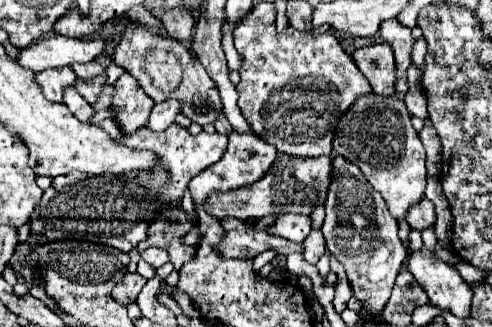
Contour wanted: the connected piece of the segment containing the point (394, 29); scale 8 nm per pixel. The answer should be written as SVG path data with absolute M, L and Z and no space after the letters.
M396 18L386 20L380 28L380 36L392 46L394 58L396 58L396 86L394 86L394 98L404 100L408 92L408 68L412 64L412 46L414 38L408 28L404 28Z

